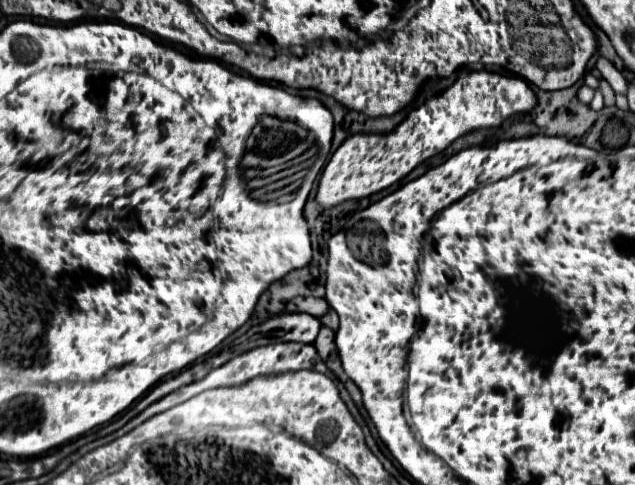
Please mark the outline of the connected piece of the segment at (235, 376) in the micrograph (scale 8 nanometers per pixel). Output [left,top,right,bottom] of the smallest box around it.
[126,344,316,430]

